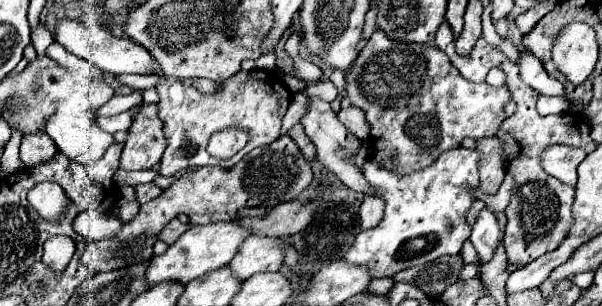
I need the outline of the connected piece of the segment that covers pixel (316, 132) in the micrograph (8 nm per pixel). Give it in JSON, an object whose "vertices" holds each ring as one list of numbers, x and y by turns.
{"vertices":[[311,97,311,103,309,103,309,111,307,115,301,119,301,125,305,127,305,133,311,137,311,141,315,143,317,147,317,159,333,173,337,175,349,189,357,191,357,193,371,193,371,195,377,195,375,187,371,187,365,179,363,179,363,171,361,167,357,167,351,157,357,153,357,149,361,147,361,141,347,131,347,127,337,119,337,113,333,111,331,103,323,101,323,99,317,99,317,97]]}

